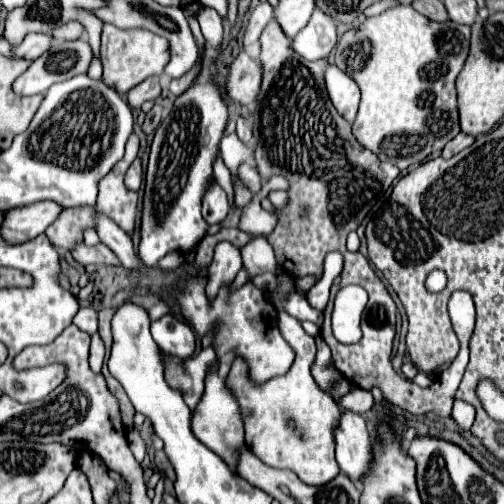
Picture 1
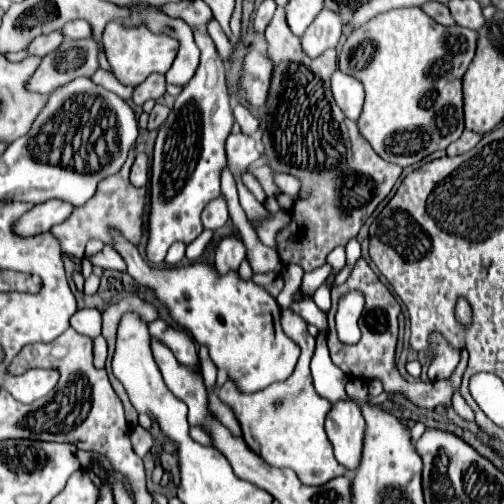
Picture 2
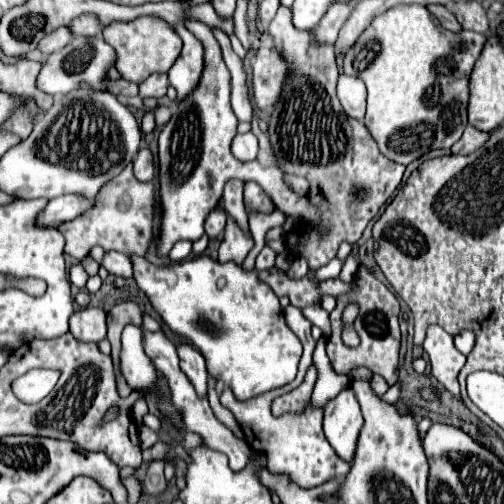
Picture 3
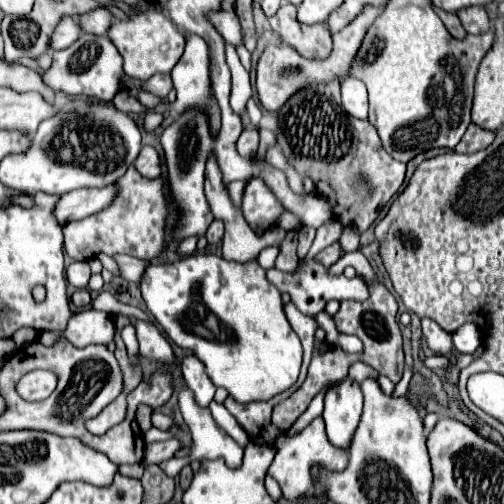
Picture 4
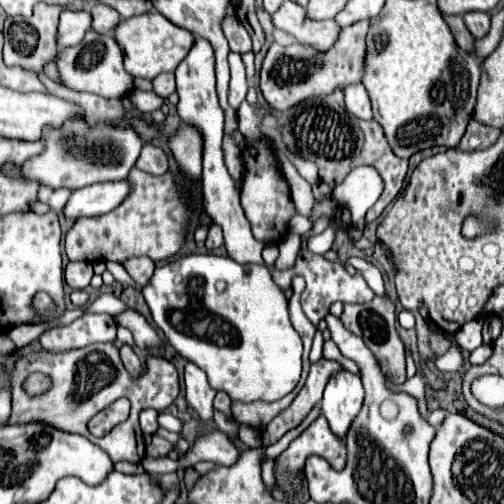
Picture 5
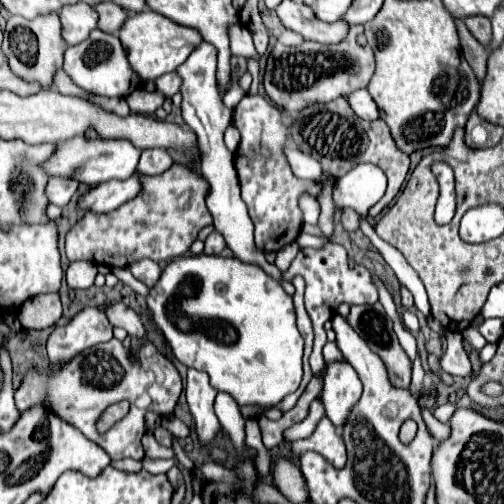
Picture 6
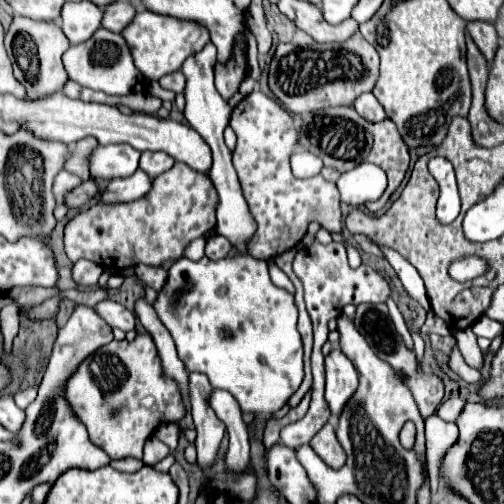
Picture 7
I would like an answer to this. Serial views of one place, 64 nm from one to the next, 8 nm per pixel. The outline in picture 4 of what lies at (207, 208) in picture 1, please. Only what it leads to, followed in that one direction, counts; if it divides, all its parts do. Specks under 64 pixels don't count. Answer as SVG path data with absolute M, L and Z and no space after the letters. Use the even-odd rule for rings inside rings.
M214 220L208 230L206 230L206 238L208 238L208 244L216 244L218 240L222 240L222 234L224 234L224 222L222 220Z

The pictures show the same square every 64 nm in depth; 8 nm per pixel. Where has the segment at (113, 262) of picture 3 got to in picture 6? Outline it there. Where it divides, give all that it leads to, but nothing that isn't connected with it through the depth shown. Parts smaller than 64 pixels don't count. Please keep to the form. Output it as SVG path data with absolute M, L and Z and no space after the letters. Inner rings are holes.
M136 260L136 264L130 264L128 268L134 274L134 278L144 282L148 288L152 288L160 278L160 266L152 260Z

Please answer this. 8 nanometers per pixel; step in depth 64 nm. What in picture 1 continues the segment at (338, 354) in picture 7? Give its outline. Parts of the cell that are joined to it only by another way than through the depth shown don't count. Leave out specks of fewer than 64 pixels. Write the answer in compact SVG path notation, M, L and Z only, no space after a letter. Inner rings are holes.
M342 412L340 426L336 430L336 460L340 470L354 480L354 484L360 484L372 466L372 438L366 430L366 420L356 412Z

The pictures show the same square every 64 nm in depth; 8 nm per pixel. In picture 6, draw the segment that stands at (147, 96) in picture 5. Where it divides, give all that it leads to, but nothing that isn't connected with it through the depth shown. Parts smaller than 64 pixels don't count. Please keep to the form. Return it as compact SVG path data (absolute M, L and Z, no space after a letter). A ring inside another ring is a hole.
M134 90L128 98L126 98L128 106L132 112L136 114L154 114L156 108L162 106L164 96L158 92L146 92L146 90Z

